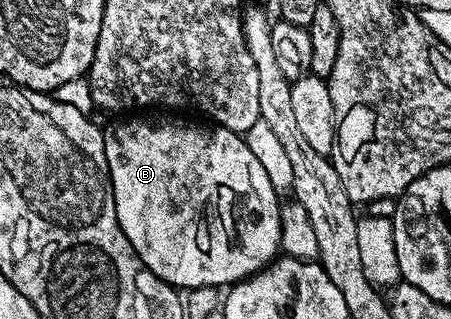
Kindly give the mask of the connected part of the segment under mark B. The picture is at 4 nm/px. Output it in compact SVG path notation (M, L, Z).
M137 115L126 116L129 117L126 121L117 121L110 129L104 130L105 154L107 155L109 178L113 184L113 198L119 227L131 243L137 258L155 276L181 291L201 289L204 285L232 287L243 278L251 276L252 273L258 273L278 256L281 247L282 202L279 200L275 187L271 187L271 179L267 179L267 171L263 171L263 166L259 164L259 159L255 159L251 147L247 147L242 134L219 124L188 125L185 121L148 121L145 117L133 116Z

